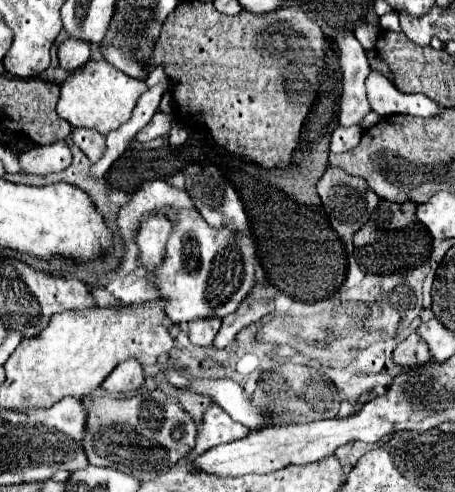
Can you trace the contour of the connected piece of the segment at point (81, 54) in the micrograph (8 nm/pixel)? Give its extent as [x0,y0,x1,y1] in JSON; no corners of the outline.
[57,38,91,72]

